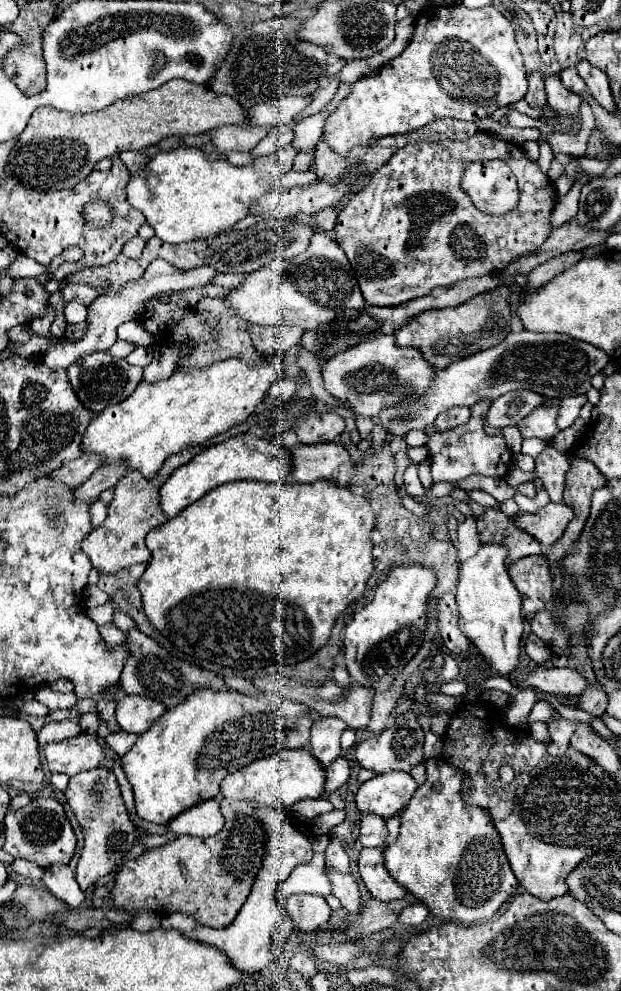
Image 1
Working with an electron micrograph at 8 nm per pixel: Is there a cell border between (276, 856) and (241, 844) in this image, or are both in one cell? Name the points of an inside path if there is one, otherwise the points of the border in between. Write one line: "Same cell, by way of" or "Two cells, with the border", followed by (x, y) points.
Two cells, with the border (251, 890), (254, 887), (256, 876), (263, 866), (264, 858), (266, 858), (270, 839), (268, 829), (257, 816), (257, 811), (260, 809)

